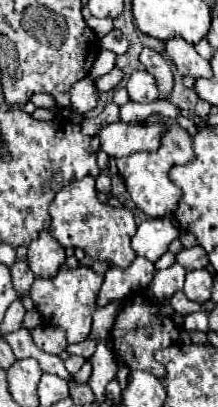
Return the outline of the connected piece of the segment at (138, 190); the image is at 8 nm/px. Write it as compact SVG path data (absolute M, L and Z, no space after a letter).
M151 114L147 118L147 122L155 122L155 124L163 124L165 130L161 134L161 146L153 152L141 150L135 154L129 154L127 158L117 158L117 170L119 176L123 178L127 192L131 196L131 200L135 202L137 208L141 208L147 216L171 216L181 200L181 188L177 188L177 184L169 178L169 170L177 164L189 164L195 160L195 152L193 152L193 136L183 130L175 118L165 118L161 114Z

